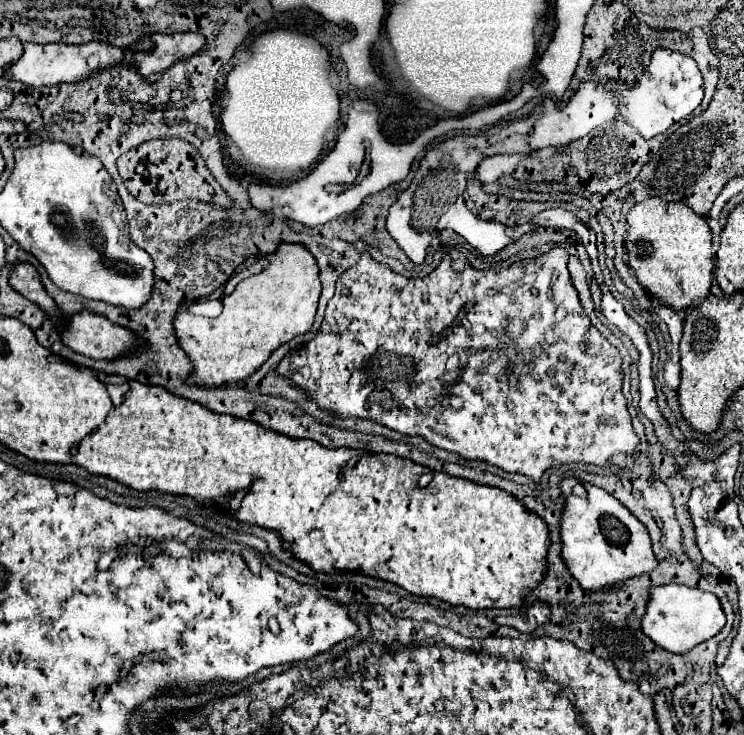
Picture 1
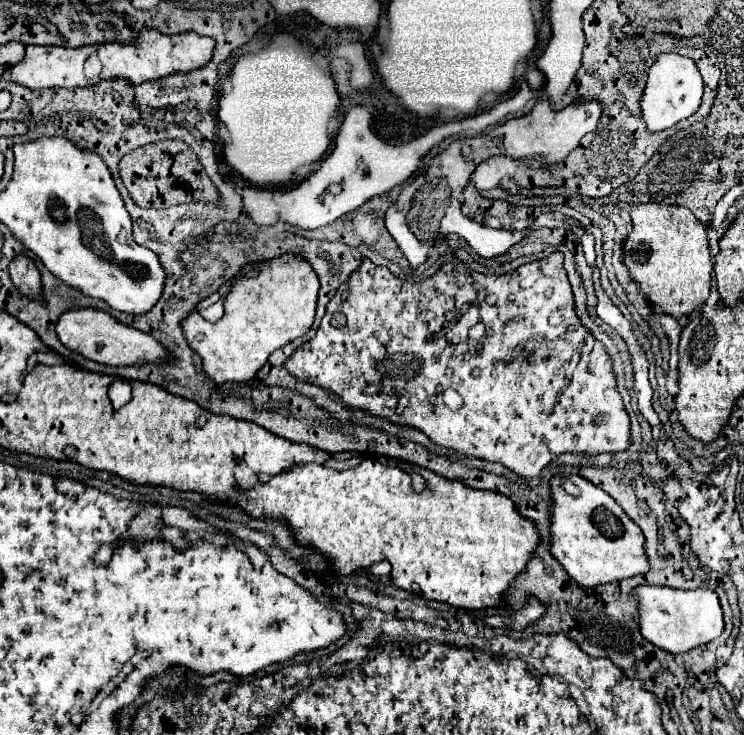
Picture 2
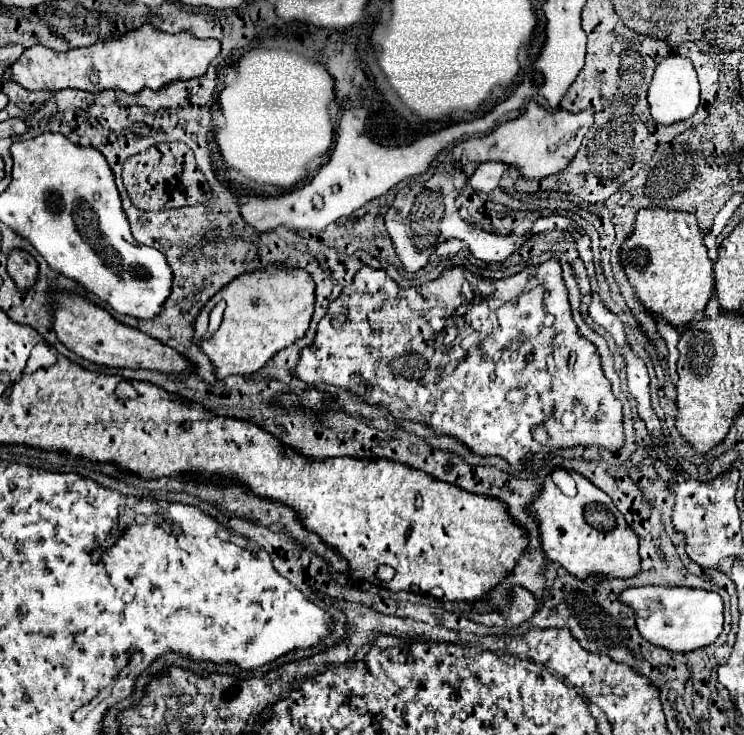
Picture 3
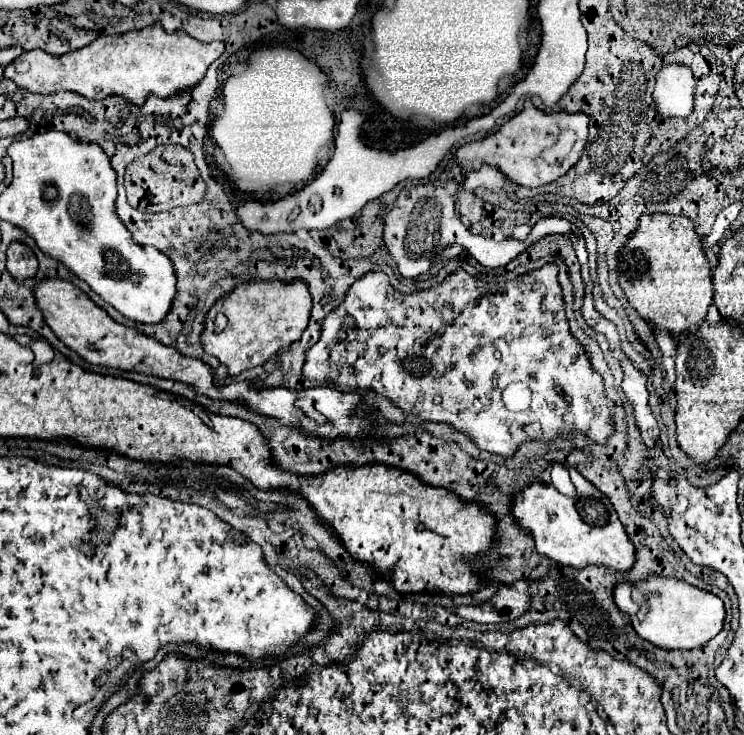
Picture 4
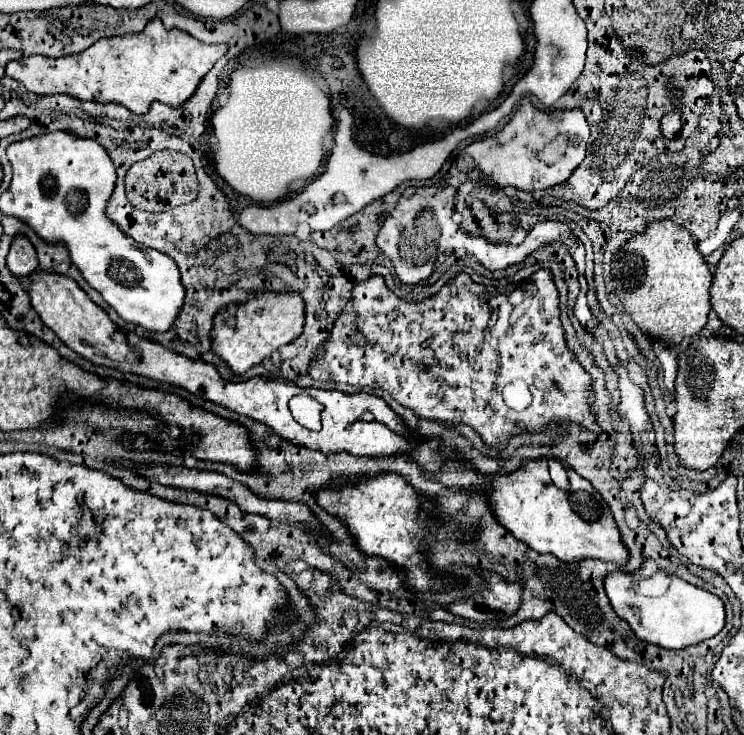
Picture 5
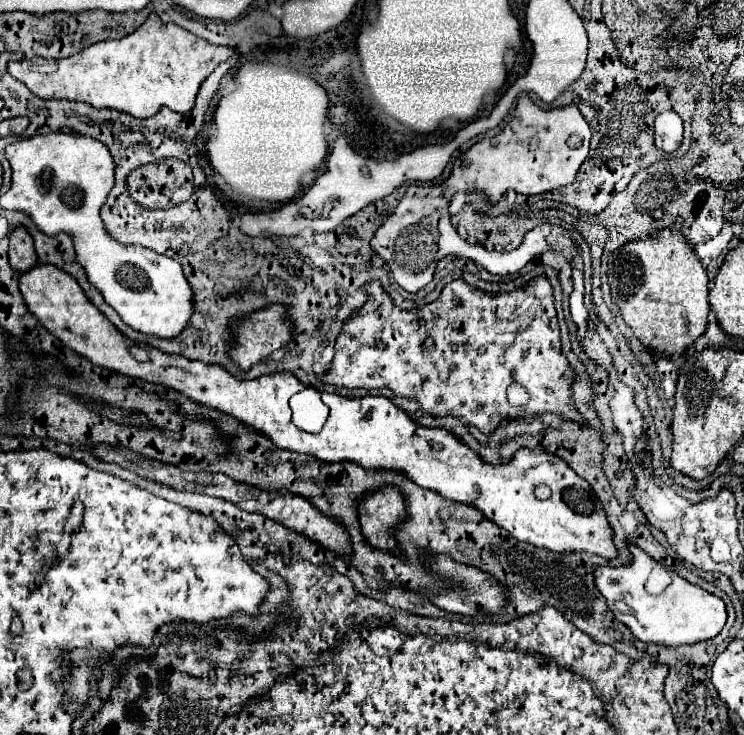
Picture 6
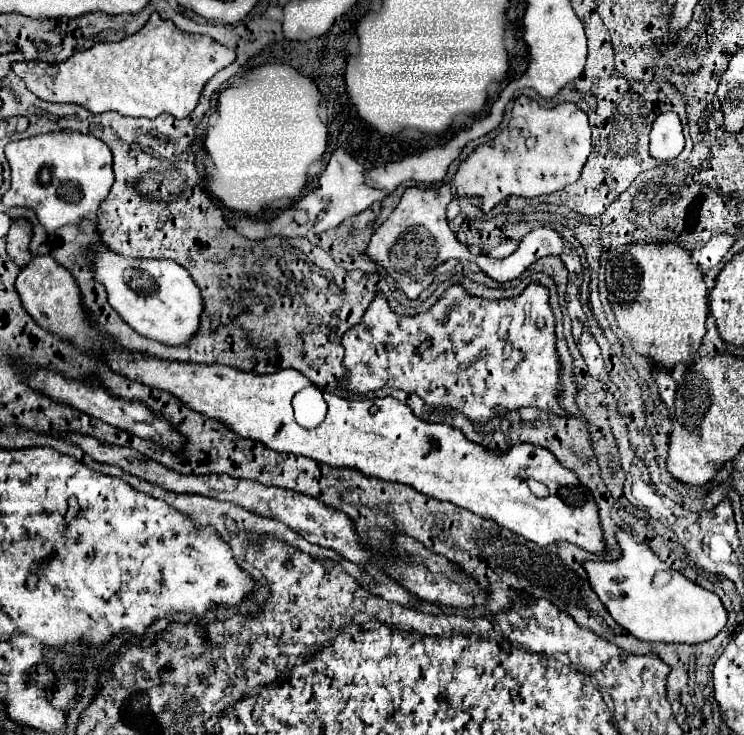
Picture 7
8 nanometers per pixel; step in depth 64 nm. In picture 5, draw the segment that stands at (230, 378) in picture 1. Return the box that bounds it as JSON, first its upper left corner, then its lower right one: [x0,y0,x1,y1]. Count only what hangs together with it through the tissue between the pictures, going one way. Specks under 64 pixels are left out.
[214,294,304,374]

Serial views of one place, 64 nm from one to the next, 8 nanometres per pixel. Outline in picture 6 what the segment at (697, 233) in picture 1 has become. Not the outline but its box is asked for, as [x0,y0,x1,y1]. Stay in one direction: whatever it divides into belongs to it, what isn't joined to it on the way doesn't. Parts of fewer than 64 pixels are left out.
[612,230,708,356]

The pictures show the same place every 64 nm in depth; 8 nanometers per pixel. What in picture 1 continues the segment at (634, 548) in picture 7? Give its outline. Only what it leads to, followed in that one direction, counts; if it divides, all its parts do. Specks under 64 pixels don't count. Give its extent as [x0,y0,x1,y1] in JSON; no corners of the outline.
[642,584,726,654]

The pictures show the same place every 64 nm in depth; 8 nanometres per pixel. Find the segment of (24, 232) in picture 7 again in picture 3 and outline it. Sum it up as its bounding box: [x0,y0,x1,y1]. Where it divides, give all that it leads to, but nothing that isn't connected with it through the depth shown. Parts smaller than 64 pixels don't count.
[8,248,38,290]

